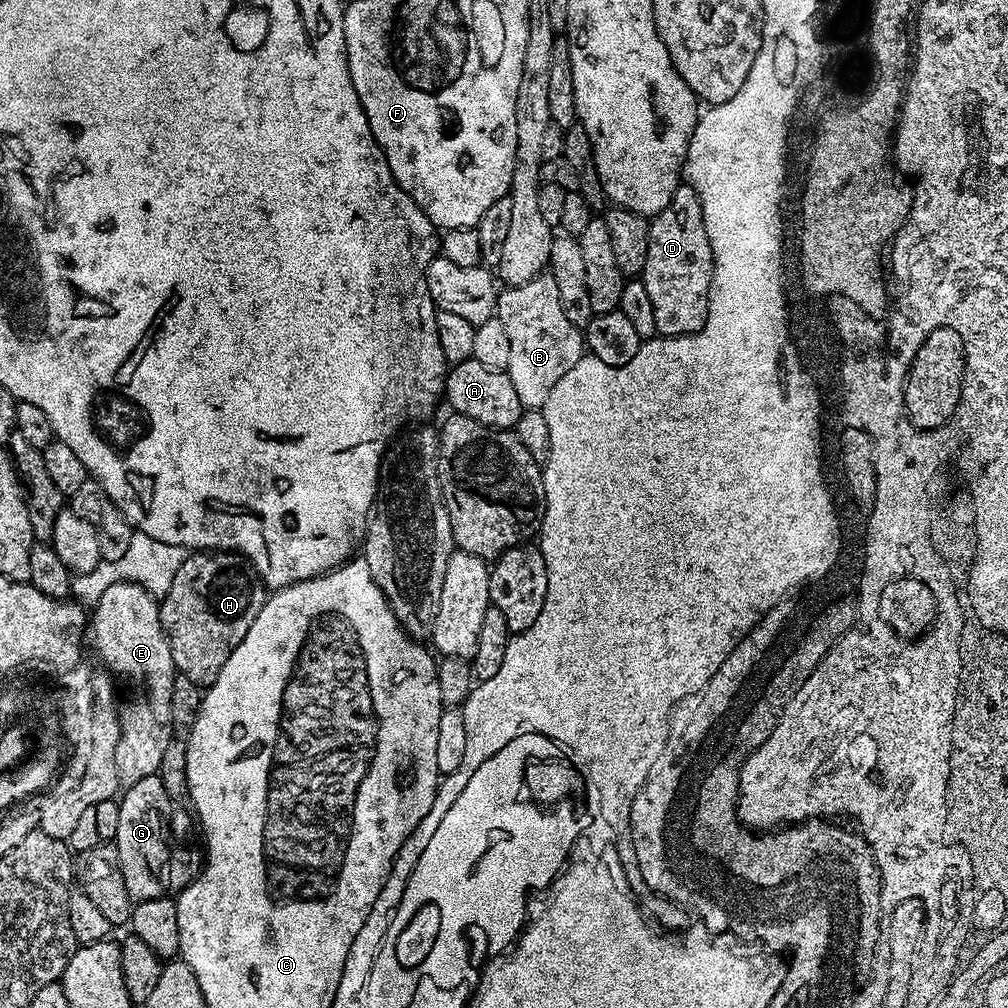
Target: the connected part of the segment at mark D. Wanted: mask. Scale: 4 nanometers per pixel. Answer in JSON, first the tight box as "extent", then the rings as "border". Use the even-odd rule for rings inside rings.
{"extent":[640,184,713,336],"border":[[[691,184],[676,188],[670,206],[649,223],[650,242],[640,278],[653,303],[654,322],[661,336],[689,336],[700,332],[709,312],[713,280],[713,252],[702,214],[703,197]]]}

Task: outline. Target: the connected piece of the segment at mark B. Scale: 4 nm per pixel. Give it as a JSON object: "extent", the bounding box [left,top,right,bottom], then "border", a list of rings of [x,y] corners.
{"extent":[496,274,586,409],"border":[[[551,274],[535,276],[525,284],[505,287],[496,298],[496,315],[510,338],[510,366],[507,374],[514,382],[514,390],[525,409],[543,409],[554,382],[570,371],[570,366],[585,355],[586,345],[574,322],[566,319],[562,301],[558,298],[558,285]]]}

